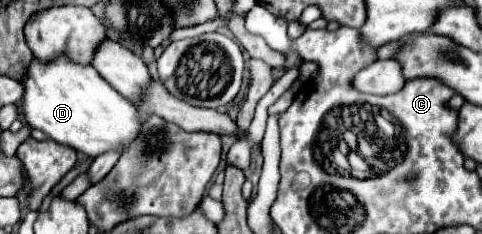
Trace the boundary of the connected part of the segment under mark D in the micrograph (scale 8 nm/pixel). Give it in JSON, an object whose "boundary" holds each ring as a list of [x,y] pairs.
{"boundary":[[[66,55],[48,63],[32,59],[20,83],[24,85],[20,107],[24,121],[88,157],[98,157],[110,149],[118,149],[118,145],[126,149],[138,137],[142,125],[140,113],[90,65],[78,65]]]}

